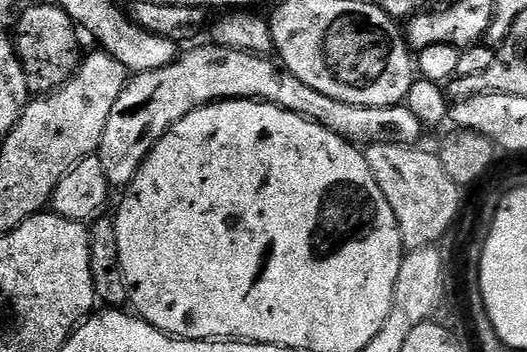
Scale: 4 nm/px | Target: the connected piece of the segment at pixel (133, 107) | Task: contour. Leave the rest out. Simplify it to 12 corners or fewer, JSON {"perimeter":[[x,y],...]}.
{"perimeter":[[198,45],[131,76],[96,155],[129,186],[184,115],[278,105],[359,147],[414,145],[405,105],[320,95],[269,56]]}

